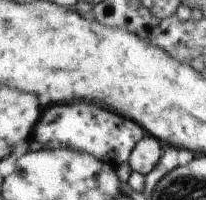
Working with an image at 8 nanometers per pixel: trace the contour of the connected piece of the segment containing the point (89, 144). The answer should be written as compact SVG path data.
M87 101L71 103L71 105L55 105L47 109L47 113L43 115L43 123L39 123L39 127L35 129L37 129L35 137L47 149L73 147L75 150L90 153L112 166L129 162L135 146L147 135L147 131L133 119L125 119L119 113L113 113L109 109L103 109Z

